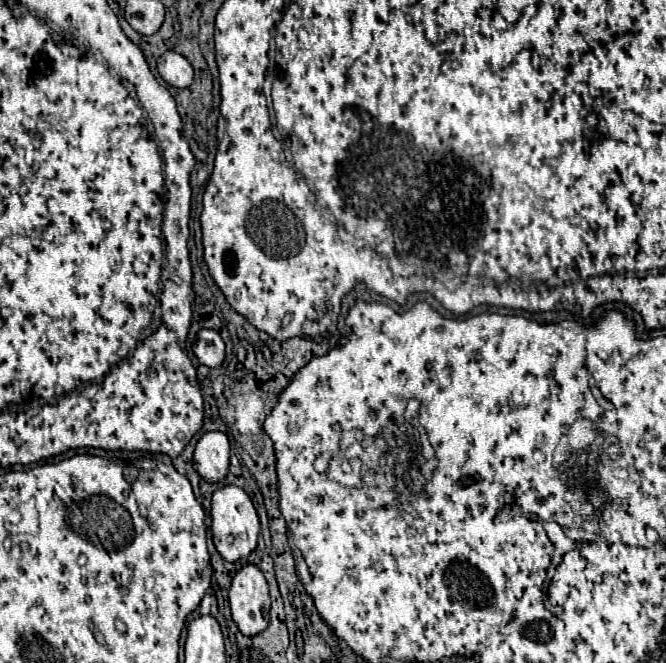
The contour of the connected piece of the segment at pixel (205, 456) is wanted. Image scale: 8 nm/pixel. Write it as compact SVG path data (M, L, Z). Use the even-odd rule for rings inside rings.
M207 432L195 446L193 468L207 482L219 482L229 472L229 438L223 432Z

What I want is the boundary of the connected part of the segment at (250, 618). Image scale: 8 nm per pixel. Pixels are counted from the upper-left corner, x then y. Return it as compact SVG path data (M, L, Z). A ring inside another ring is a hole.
M257 566L241 568L229 590L229 604L233 622L245 636L257 636L269 626L269 586Z

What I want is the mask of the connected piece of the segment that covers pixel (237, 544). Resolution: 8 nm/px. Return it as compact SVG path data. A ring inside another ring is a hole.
M223 486L217 492L213 492L213 498L211 498L211 534L213 534L215 548L223 556L223 560L239 562L239 560L247 558L257 546L259 530L261 530L261 526L259 526L259 518L257 518L257 512L253 508L253 502L241 488Z

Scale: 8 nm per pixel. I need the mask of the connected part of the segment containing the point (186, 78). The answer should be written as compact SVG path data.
M165 52L157 58L159 76L175 88L187 88L193 82L193 68L185 56L177 52Z

